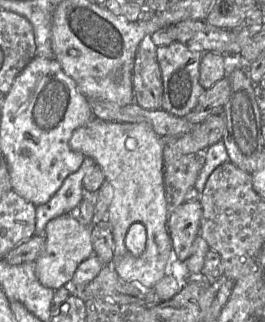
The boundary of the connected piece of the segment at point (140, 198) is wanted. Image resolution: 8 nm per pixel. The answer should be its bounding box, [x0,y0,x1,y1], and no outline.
[69,117,173,289]

